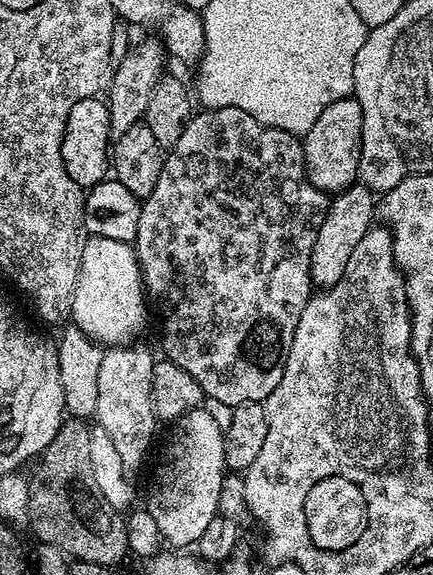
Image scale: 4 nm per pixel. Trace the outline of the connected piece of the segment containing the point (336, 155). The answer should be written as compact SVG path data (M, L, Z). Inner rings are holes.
M354 96L336 100L336 104L328 104L328 108L320 112L316 124L312 124L301 139L308 180L318 190L326 191L327 195L347 190L359 181L361 122L360 104Z

